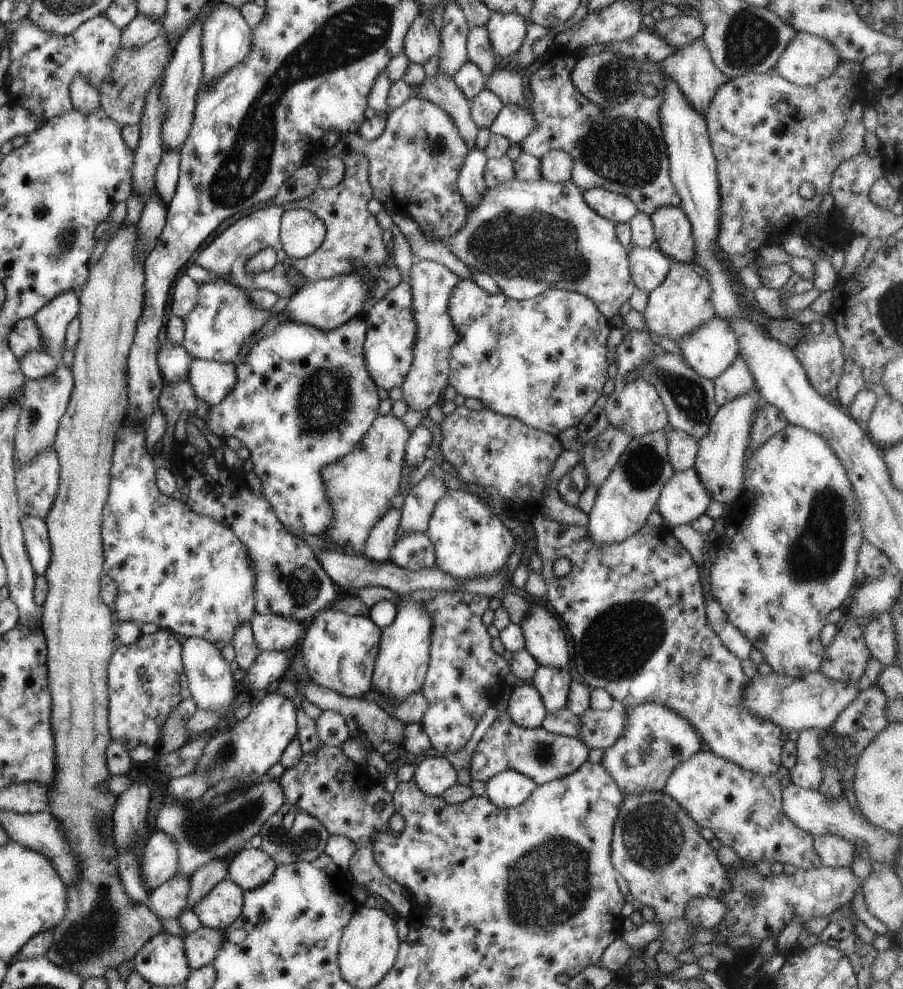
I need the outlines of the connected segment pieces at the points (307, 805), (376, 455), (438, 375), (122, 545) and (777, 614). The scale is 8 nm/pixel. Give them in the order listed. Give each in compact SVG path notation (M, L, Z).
M320 743L315 752L309 752L309 754L303 752L301 760L293 768L285 769L280 775L279 784L281 790L283 790L284 802L289 802L297 810L307 812L309 816L317 818L323 828L327 830L327 834L343 836L355 844L356 854L349 859L346 870L350 881L359 884L359 886L365 886L371 894L381 896L382 900L391 906L397 917L406 917L409 910L411 910L411 905L410 901L403 897L404 890L396 882L393 882L389 876L385 876L383 870L377 866L377 862L373 860L371 836L375 832L389 830L387 822L389 822L389 817L395 811L391 793L385 792L379 778L375 777L366 767L355 764L355 762L347 758L339 747L325 746L325 744Z
M391 411L385 416L377 416L363 434L361 440L350 450L349 454L339 458L322 470L325 496L333 510L333 520L329 528L321 534L321 550L335 550L337 547L350 547L361 556L369 530L379 522L379 518L389 510L389 504L399 493L401 471L404 470L405 444L410 431L403 420L395 418Z
M414 259L410 267L408 283L412 294L411 314L415 322L415 342L411 366L399 386L408 410L425 413L429 406L441 400L442 391L448 384L449 348L458 338L447 312L447 304L459 280L457 274L435 261Z
M124 420L121 426L119 426L119 430L115 432L116 440L112 450L109 486L101 512L100 535L101 548L103 549L103 572L117 585L117 598L115 598L113 610L110 610L114 615L113 620L116 624L120 624L124 620L132 621L138 626L145 624L145 622L151 622L157 626L157 629L170 630L176 633L179 638L195 636L203 638L203 640L207 640L211 644L215 644L215 642L230 644L229 642L233 638L233 634L235 634L235 628L241 622L249 624L251 617L255 614L255 600L253 600L255 572L253 571L251 560L247 558L247 550L243 548L243 544L235 538L235 534L227 526L223 526L221 522L213 520L211 516L195 514L185 502L165 496L159 492L155 484L157 464L153 455L147 452L145 446L145 428L147 428L147 423L131 424L131 422Z
M787 423L777 434L772 434L769 440L765 440L759 448L751 452L744 464L745 468L742 474L741 493L733 504L727 507L727 512L723 525L723 536L719 538L715 548L715 558L711 560L709 567L709 592L716 600L719 608L725 612L727 621L751 643L751 646L763 656L766 662L775 674L785 676L802 677L804 674L817 671L821 661L823 661L824 648L819 640L821 628L828 623L827 614L843 604L847 596L851 596L855 588L855 582L858 578L857 554L860 545L864 541L861 522L859 522L859 504L853 492L853 487L847 478L847 472L835 452L829 448L829 445L806 428Z

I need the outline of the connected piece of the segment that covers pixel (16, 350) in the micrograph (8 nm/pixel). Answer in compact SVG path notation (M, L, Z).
M25 317L15 322L15 324L11 324L5 342L8 343L9 350L12 351L13 356L18 361L27 352L33 352L33 350L43 351L41 333L33 317Z

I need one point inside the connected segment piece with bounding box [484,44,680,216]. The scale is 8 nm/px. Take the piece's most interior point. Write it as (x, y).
(621, 149)

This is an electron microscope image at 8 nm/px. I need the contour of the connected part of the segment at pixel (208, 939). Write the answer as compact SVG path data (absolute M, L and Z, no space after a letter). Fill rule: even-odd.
M199 927L182 938L187 968L190 971L210 964L215 954L222 948L223 934L212 928Z

